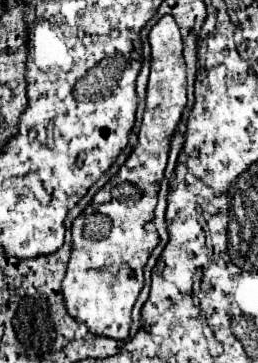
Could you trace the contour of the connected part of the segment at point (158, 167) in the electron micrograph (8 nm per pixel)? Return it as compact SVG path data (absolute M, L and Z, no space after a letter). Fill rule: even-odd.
M163 16L151 28L149 44L151 74L147 84L145 116L139 128L139 142L119 172L93 196L85 208L85 214L81 212L73 220L73 250L61 284L69 316L85 324L91 334L113 340L125 340L129 336L131 310L143 288L143 268L149 254L159 244L159 234L151 224L153 210L167 164L171 136L187 102L183 40L173 16Z

